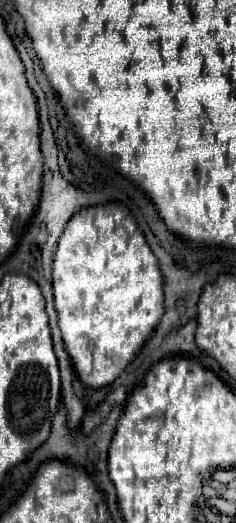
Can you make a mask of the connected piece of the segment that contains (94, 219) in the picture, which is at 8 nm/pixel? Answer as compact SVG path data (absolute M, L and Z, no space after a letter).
M117 204L83 208L69 222L59 240L53 262L53 294L57 322L63 334L65 350L71 356L77 378L87 388L103 388L111 384L145 346L151 332L159 326L165 312L163 278L157 258L135 220L127 220L127 210Z

